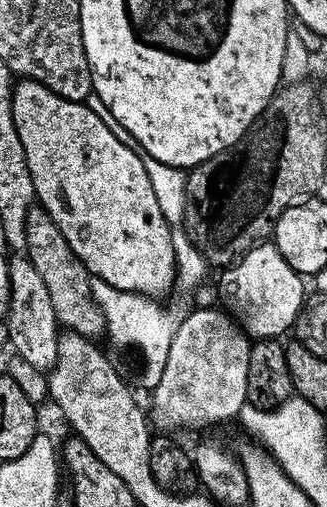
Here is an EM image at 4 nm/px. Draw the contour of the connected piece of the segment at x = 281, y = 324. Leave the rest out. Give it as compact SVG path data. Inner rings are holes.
M271 242L252 248L237 263L227 266L221 273L220 285L216 287L219 300L223 308L233 315L238 325L244 330L246 335L255 340L271 340L281 338L282 333L286 334L293 328L295 317L298 314L299 307L306 298L306 290L302 283L301 274L295 272L292 267L280 255L279 251Z

